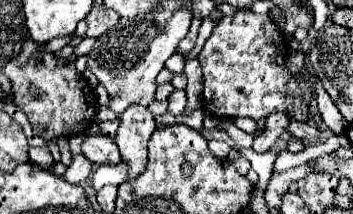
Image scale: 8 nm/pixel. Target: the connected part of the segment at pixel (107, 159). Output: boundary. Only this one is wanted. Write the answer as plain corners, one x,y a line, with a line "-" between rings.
87,137
81,145
81,155
85,155
91,163
117,165
121,161
119,149
111,137

